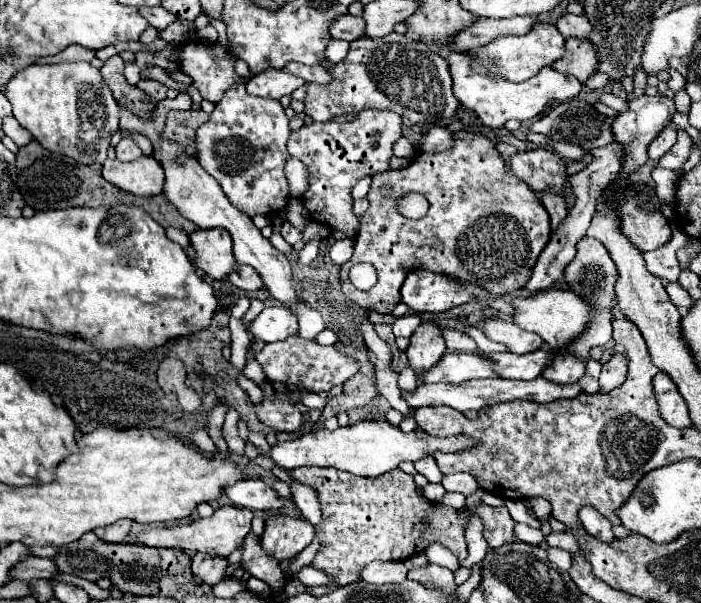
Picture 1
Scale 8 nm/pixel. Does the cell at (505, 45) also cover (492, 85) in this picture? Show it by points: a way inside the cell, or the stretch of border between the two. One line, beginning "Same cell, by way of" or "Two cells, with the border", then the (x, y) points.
Two cells, with the border (472, 52), (472, 57), (476, 61), (487, 67), (494, 74), (512, 82), (529, 80), (536, 76), (545, 66), (552, 66)

